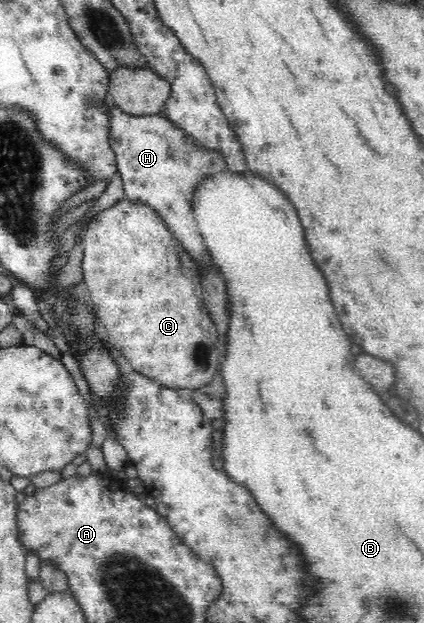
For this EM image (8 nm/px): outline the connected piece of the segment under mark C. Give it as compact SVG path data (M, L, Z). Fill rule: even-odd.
M120 200L91 220L83 235L82 244L83 280L99 317L101 337L107 335L109 342L114 343L115 349L121 353L128 366L162 386L189 394L210 383L220 367L221 351L216 325L206 311L200 279L192 269L184 269L180 257L176 255L174 239L164 221L156 215L156 210L146 204Z

